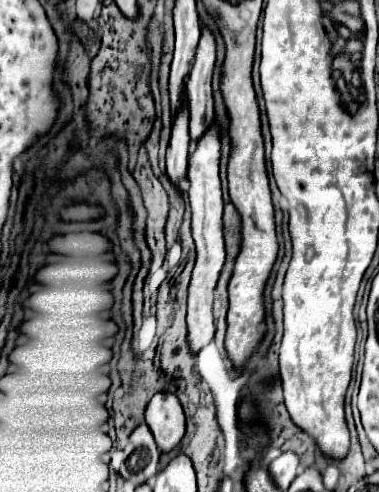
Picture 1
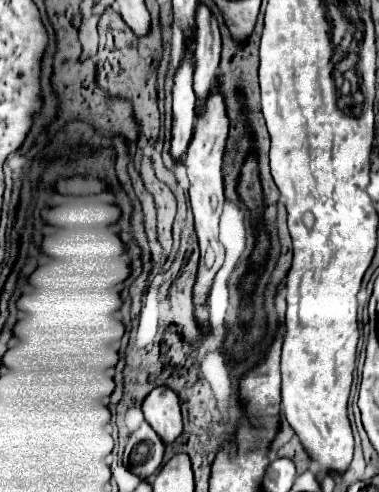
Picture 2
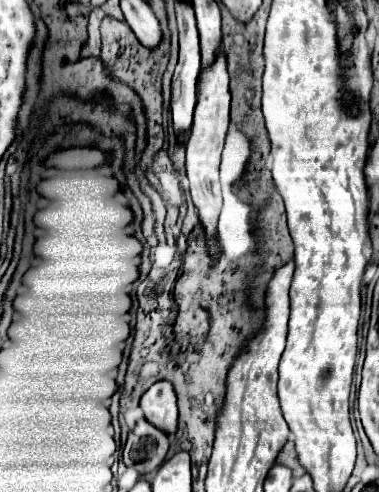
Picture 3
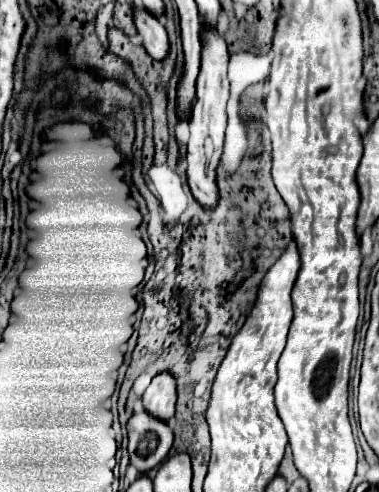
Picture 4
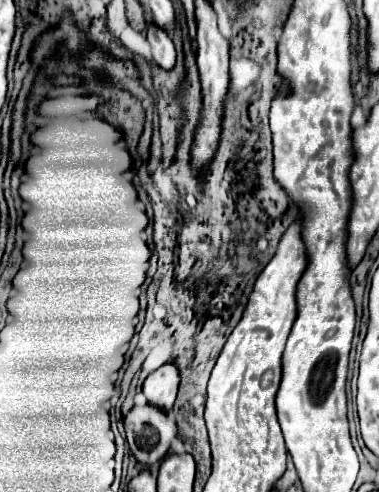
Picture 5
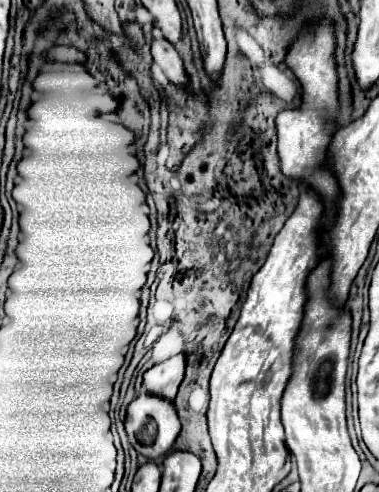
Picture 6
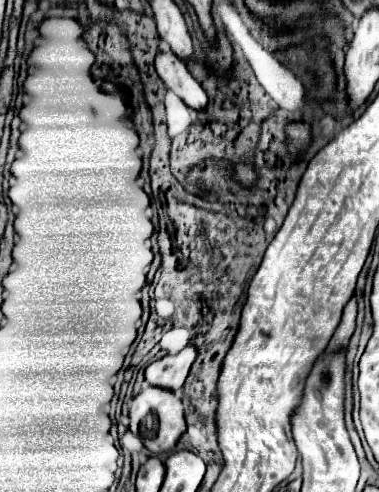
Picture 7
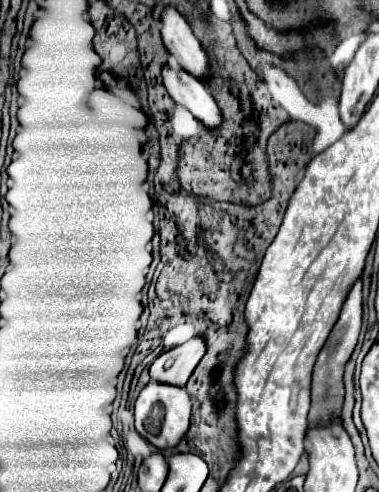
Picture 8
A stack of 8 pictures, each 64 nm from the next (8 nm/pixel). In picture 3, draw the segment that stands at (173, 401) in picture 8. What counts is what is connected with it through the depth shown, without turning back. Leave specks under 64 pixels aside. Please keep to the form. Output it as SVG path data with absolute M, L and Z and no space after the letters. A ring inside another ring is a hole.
M140 418L132 432L128 434L124 446L124 460L132 460L134 468L140 474L148 474L156 470L170 448L170 438L166 432L150 424L146 418Z

